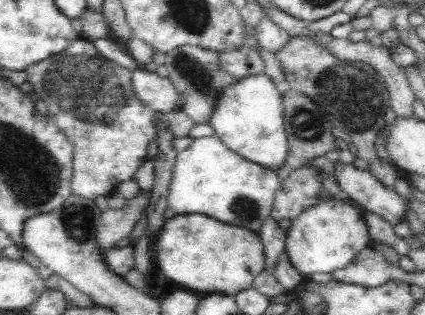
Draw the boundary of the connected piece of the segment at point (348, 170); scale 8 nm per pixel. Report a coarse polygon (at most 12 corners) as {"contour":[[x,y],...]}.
{"contour":[[335,163],[338,186],[392,227],[408,203],[370,171]]}

